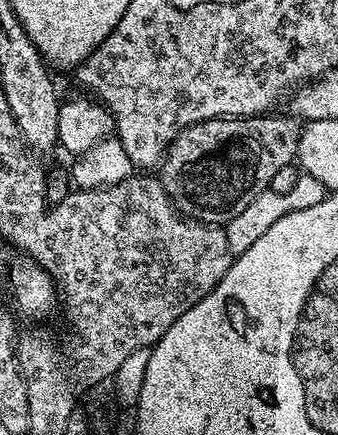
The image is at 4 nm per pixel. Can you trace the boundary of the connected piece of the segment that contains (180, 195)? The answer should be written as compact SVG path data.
M260 115L258 117L218 117L201 123L193 123L185 127L171 140L161 164L157 169L159 181L165 187L169 199L176 209L192 221L204 221L206 225L226 226L257 195L268 192L273 175L281 171L281 167L292 164L298 155L300 122L294 116L275 117L276 115Z

